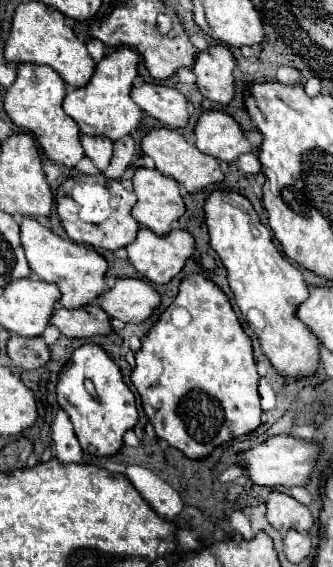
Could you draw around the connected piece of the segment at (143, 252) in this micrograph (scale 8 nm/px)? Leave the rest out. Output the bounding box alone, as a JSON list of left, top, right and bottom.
[125,228,195,284]

